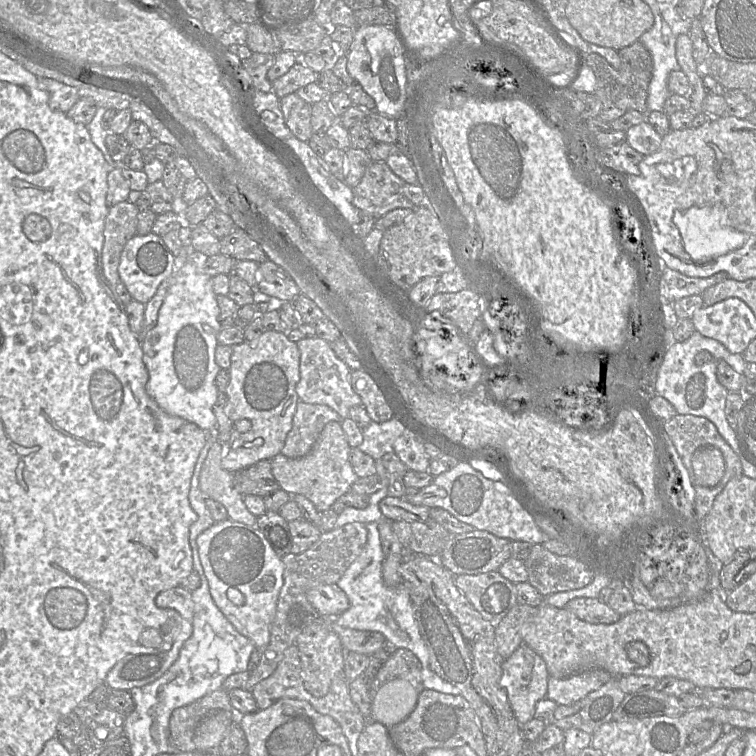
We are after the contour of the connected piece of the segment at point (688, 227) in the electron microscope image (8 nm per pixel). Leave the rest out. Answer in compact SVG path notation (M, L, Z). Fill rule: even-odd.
M724 205L692 206L676 210L673 223L677 226L685 251L693 260L703 260L741 246L744 236L720 224Z

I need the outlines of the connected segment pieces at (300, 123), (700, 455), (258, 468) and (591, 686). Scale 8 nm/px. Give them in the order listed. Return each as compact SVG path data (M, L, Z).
M294 92L280 98L280 109L292 135L300 141L308 142L312 136L311 105Z
M714 446L699 447L692 457L695 482L702 487L714 487L725 473L725 460Z
M260 460L232 474L234 487L243 496L257 495L263 498L280 488L273 476L270 460Z
M590 669L566 678L549 676L546 698L558 705L571 705L606 684L612 677L604 669Z

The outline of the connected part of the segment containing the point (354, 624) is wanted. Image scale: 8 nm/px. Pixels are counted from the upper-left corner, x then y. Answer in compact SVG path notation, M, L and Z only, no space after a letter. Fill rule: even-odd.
M377 523L365 524L368 540L362 553L349 566L337 582L337 586L346 594L349 608L334 618L334 622L342 627L379 632L384 635L393 648L410 650L421 662L424 689L435 690L444 694L461 695L461 691L435 674L429 667L429 651L422 640L416 624L409 589L402 583L396 587L388 587L382 578L382 562L384 553L381 546Z

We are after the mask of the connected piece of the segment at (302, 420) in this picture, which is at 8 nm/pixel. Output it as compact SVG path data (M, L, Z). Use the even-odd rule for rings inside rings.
M298 401L292 428L287 434L281 454L288 458L300 458L313 448L325 425L331 421L341 423L342 418L330 407Z

